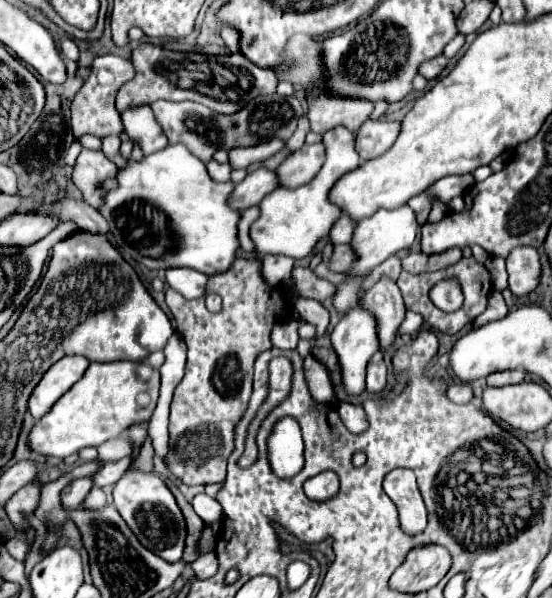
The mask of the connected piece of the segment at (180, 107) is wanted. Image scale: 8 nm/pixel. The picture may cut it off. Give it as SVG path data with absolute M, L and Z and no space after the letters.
M278 93L274 95L260 95L254 101L250 101L248 107L234 115L218 115L210 111L208 107L194 103L194 101L182 101L182 103L172 103L172 101L156 101L152 105L152 111L158 119L158 123L164 129L164 135L168 141L182 143L194 153L198 159L208 163L212 155L218 149L234 149L234 147L250 147L258 145L260 141L270 141L274 137L288 141L292 133L296 131L298 119L302 117L302 105L296 97L282 97Z

